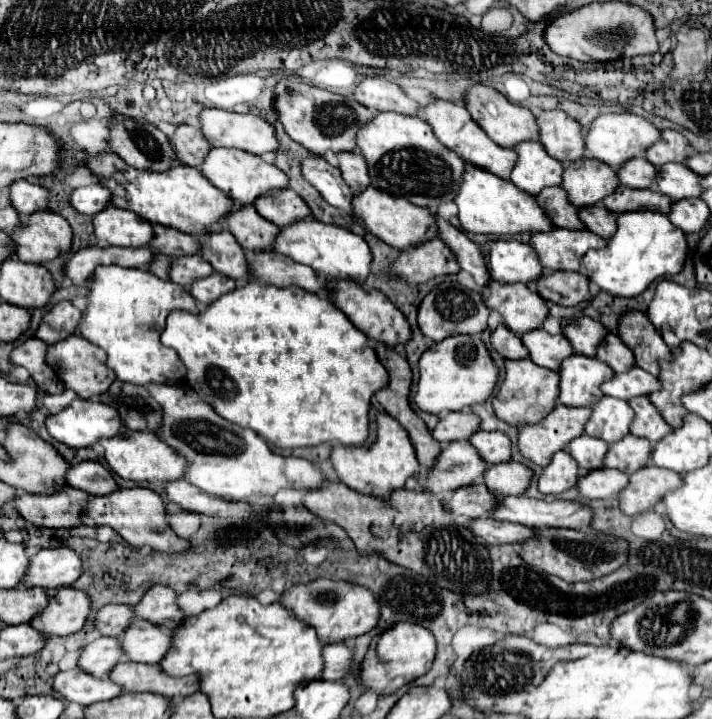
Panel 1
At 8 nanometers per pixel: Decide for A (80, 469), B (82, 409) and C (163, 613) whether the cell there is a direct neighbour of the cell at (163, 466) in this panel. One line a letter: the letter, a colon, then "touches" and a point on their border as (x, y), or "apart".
A: touches (106, 466)
B: touches (112, 436)
C: apart

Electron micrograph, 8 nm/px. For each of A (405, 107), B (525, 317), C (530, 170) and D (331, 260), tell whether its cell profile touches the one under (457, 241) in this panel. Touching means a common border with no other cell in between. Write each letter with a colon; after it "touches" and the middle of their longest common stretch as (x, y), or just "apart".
A: apart
B: touches (487, 288)
C: apart
D: apart

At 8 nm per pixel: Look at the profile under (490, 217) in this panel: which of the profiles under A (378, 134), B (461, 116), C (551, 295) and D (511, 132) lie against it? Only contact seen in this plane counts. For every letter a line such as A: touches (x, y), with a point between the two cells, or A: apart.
A: touches (460, 182)
B: touches (486, 170)
C: apart
D: apart

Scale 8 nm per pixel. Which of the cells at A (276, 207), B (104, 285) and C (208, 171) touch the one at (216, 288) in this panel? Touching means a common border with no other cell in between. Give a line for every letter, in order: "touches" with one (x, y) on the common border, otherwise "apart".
A: apart
B: touches (194, 299)
C: apart

